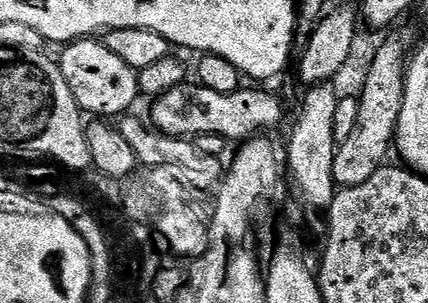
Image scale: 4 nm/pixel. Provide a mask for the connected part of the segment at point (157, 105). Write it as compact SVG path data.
M185 82L166 90L161 96L151 101L152 120L150 124L155 131L167 136L181 138L197 138L196 136L225 136L228 140L242 142L247 138L264 134L267 128L276 128L284 120L284 104L272 92L251 92L248 86L241 87L238 92L218 94L218 90L206 90L206 86L195 82Z

